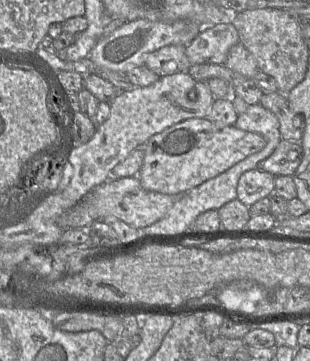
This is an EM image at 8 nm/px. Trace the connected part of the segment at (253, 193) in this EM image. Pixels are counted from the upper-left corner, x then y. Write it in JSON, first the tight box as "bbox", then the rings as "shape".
{"bbox":[237,169,275,206],"shape":[[[252,169],[244,172],[237,184],[237,199],[247,206],[251,206],[258,200],[270,196],[274,192],[275,176]]]}

